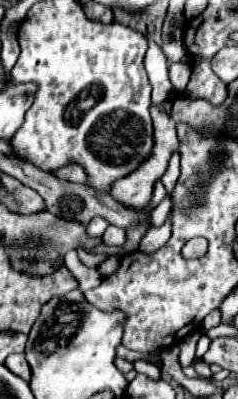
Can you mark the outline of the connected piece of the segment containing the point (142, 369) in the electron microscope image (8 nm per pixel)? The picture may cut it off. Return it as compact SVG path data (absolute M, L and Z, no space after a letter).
M140 359L133 363L134 369L137 373L143 373L151 379L160 379L161 370L147 360Z

